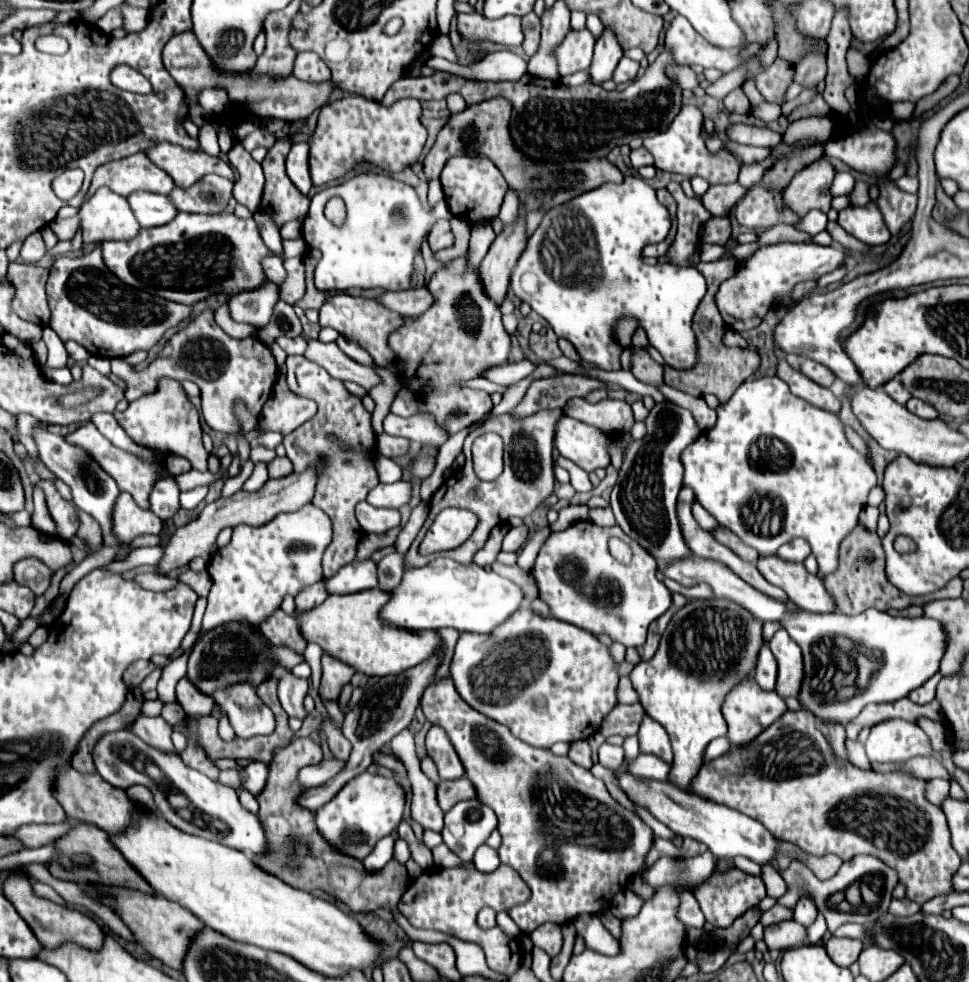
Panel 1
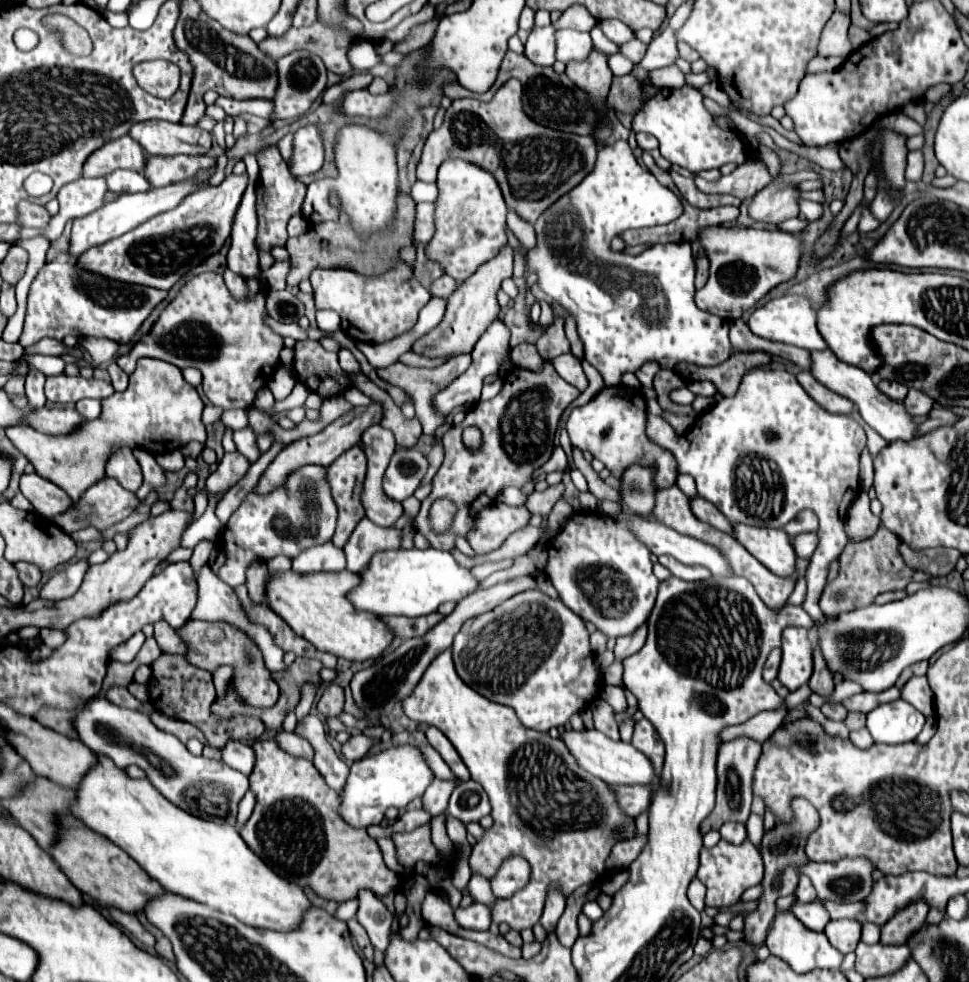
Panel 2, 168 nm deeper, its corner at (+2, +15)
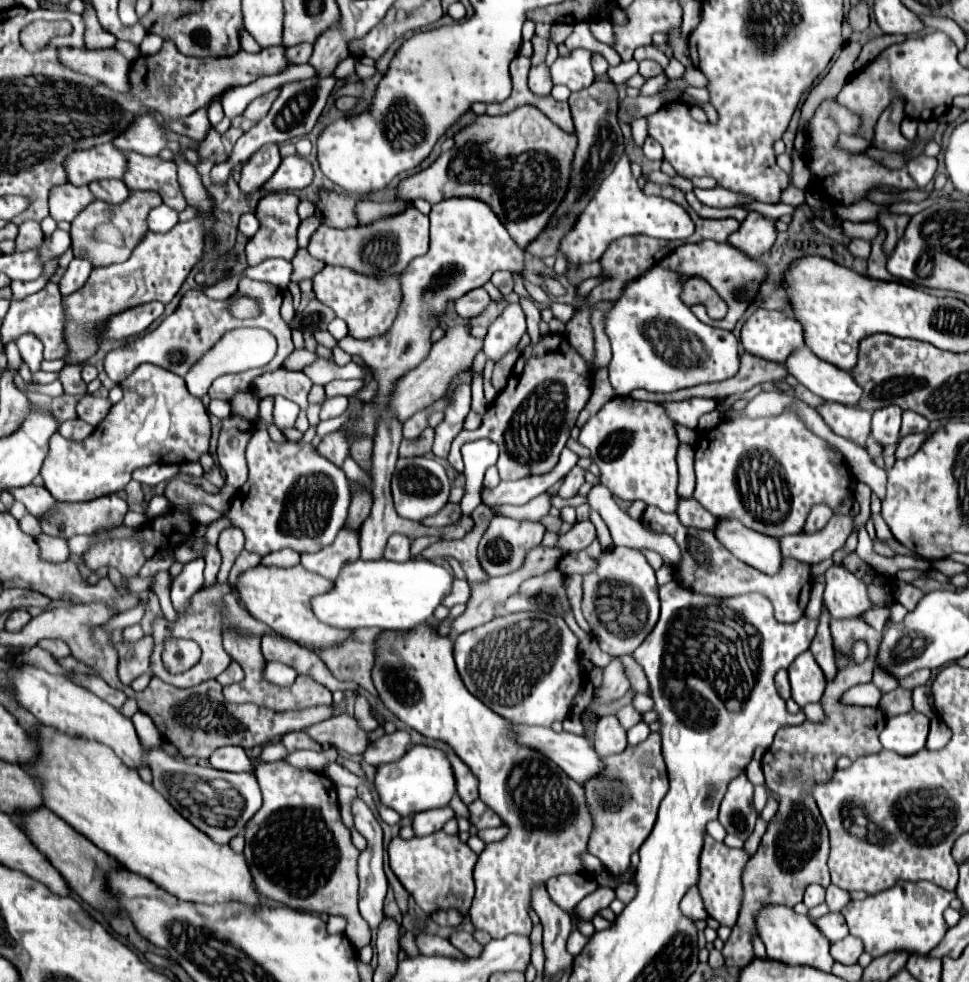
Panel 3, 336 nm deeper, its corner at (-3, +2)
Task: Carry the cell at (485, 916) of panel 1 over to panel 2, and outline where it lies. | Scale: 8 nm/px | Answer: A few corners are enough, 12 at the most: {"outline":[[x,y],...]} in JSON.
{"outline":[[483,903],[455,909],[455,921],[463,929],[487,931],[489,907]]}

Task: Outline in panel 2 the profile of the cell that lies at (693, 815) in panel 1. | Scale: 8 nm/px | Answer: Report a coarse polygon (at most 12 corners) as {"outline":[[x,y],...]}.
{"outline":[[595,729],[559,735],[577,765],[607,785],[651,785],[651,761]]}

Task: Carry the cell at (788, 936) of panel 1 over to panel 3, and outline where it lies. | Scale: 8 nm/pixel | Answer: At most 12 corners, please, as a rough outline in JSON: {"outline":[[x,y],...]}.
{"outline":[[840,912],[812,920],[830,940],[848,936],[848,926]]}

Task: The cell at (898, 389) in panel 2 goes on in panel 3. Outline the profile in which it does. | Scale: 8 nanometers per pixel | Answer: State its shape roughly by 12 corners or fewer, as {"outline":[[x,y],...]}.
{"outline":[[900,406],[872,414],[872,436],[882,446],[900,438]]}

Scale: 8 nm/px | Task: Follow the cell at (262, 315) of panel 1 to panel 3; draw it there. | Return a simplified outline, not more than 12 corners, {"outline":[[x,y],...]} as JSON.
{"outline":[[296,194],[260,198],[248,266],[292,260],[300,224]]}

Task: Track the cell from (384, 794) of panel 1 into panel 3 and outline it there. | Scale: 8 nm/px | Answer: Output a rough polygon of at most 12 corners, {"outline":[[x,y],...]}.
{"outline":[[412,746],[376,768],[380,804],[400,816],[448,806],[446,754]]}

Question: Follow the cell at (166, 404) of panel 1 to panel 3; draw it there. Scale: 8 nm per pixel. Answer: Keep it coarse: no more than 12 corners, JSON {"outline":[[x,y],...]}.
{"outline":[[138,366],[84,442],[56,432],[40,476],[58,502],[126,488],[136,468],[208,452],[180,376]]}

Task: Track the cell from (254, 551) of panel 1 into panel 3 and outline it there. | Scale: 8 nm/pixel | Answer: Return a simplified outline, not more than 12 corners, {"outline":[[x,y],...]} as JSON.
{"outline":[[274,398],[246,446],[228,518],[244,548],[316,552],[348,516],[348,480],[312,444],[274,444]]}

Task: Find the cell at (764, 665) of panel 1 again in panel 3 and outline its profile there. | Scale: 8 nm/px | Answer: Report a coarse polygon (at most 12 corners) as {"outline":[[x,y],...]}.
{"outline":[[778,670],[776,688],[784,700],[790,698],[788,672]]}

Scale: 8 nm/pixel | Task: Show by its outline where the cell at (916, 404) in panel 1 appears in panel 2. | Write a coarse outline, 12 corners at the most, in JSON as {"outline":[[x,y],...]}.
{"outline":[[909,389],[903,405],[909,415],[927,415],[933,401]]}

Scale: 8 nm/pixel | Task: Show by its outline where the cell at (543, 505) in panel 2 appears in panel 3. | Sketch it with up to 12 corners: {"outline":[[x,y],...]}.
{"outline":[[574,466],[566,474],[558,488],[560,498],[576,496],[584,470]]}

